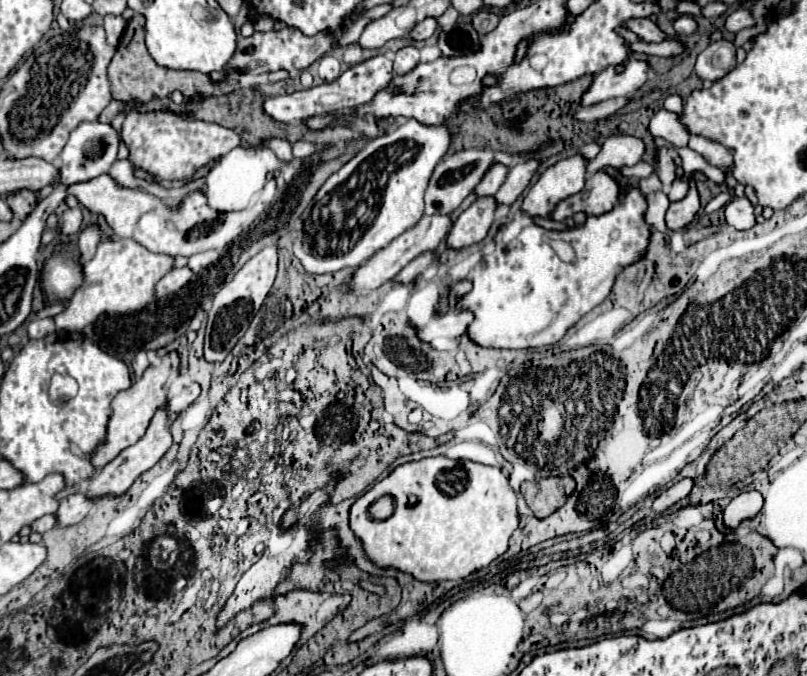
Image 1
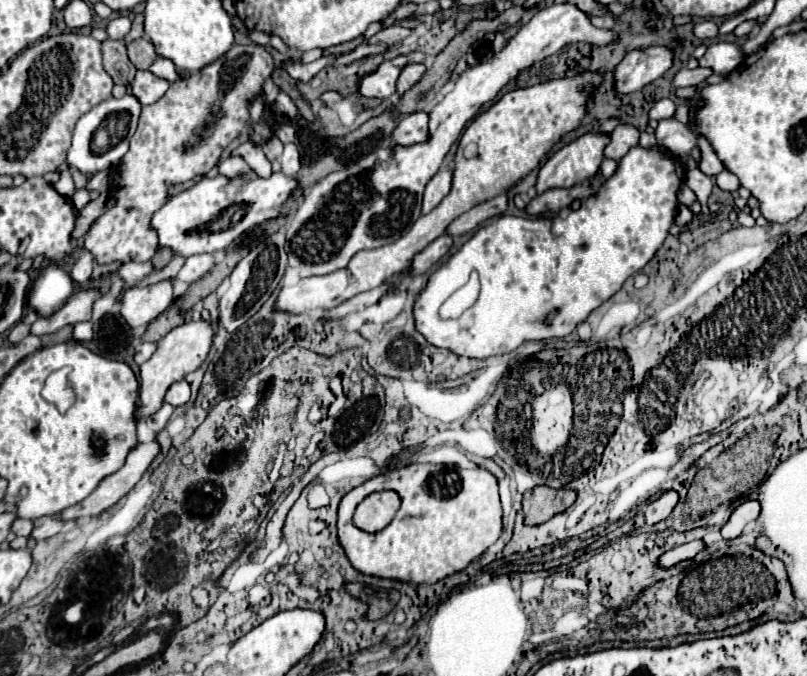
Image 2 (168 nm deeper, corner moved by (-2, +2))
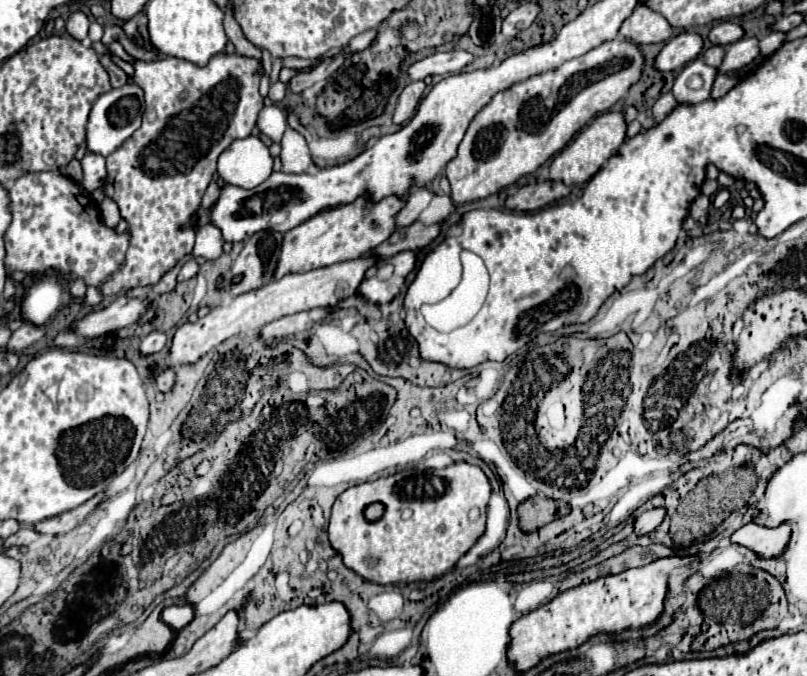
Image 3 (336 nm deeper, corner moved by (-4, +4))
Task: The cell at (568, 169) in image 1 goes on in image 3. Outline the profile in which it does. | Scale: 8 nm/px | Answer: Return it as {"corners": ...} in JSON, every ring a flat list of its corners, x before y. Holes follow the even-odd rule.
{"corners":[[608,111,600,117,596,117,588,127,584,127,562,151,556,155,556,159,550,165,550,179,562,181,566,185,586,183,612,155,618,153,620,145,626,139,626,121,622,111]]}

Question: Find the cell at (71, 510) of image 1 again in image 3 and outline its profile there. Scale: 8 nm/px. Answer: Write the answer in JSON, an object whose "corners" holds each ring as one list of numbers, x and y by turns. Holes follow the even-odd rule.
{"corners":[[20,529,18,533,10,535,8,539,4,539,4,549,10,549,10,547,28,547,32,541,36,541,40,535,34,533,34,529]]}

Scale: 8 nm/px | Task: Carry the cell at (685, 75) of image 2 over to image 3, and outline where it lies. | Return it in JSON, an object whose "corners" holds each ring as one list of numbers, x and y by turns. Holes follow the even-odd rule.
{"corners":[[744,37,744,39,728,45,726,47,726,57,724,57,722,65,718,67,720,73,738,71,738,69,750,65,760,55,758,43,760,43,758,37]]}

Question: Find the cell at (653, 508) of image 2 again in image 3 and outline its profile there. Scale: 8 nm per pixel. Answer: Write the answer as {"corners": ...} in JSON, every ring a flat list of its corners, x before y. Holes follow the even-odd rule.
{"corners":[[650,509,650,511,640,513,634,521,634,533,638,537,652,533,662,523,662,517,664,517,664,509]]}

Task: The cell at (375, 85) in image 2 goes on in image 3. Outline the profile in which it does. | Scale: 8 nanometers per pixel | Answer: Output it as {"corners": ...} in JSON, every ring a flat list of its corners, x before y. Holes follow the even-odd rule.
{"corners":[[450,51,434,53,410,67,410,79,424,79,428,75,450,75,460,73,474,61,474,55,468,51]]}

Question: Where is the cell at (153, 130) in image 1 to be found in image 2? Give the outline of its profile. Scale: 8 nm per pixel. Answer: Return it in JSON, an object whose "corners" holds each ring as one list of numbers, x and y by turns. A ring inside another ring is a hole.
{"corners":[[232,45,232,49,220,57,216,63,210,63,204,67,204,71,198,73,184,73,182,81,176,81,170,85,166,95,158,99,156,103,142,107,140,123,130,139,130,149,120,161,120,175,116,181,116,189,112,189,112,195,116,197,116,205,98,217,94,225,84,235,84,247,96,257,100,263,112,263,112,261,144,261,150,259,156,251,156,235,148,231,148,219,152,217,152,211,160,209,164,205,164,199,168,199,168,185,172,183,184,183,188,179,194,179,196,175,208,173,220,159,220,155,240,137,240,133,248,125,248,103,254,99,262,87,262,83,270,77,276,61,266,51,264,45]]}

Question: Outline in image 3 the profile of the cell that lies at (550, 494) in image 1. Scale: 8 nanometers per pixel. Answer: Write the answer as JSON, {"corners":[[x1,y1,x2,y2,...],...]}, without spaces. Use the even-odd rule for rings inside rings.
{"corners":[[532,497,526,499,524,503,518,505,518,527,524,533,532,533,546,523,556,519,556,501,554,499,542,499,542,497]]}

